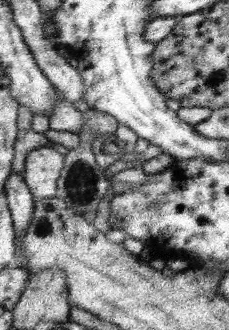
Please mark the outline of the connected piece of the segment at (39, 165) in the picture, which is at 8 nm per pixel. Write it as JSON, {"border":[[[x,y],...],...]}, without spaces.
{"border":[[[47,145],[28,153],[22,175],[36,200],[56,197],[62,166],[64,166],[64,156]]]}

